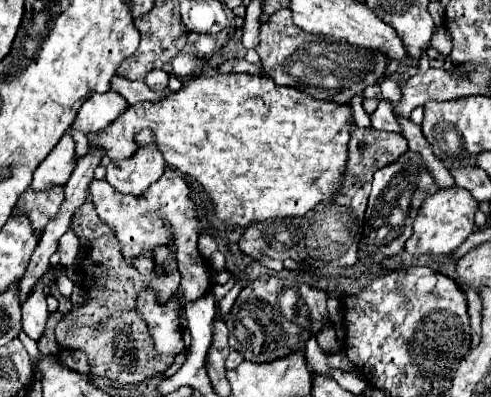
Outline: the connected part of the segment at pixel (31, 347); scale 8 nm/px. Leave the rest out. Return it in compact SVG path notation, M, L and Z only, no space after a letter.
M20 331L18 334L18 338L24 345L24 348L30 355L31 361L32 361L32 367L34 369L34 378L35 381L40 381L40 372L37 369L37 362L38 362L38 357L39 357L39 350L37 346L37 342L30 339L23 331Z

